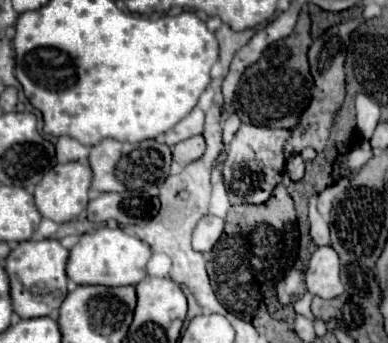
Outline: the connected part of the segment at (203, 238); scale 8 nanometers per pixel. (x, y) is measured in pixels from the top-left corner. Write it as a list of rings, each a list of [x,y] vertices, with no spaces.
[[[203,216],[193,230],[193,248],[197,252],[209,252],[223,234],[225,220],[219,216]]]

